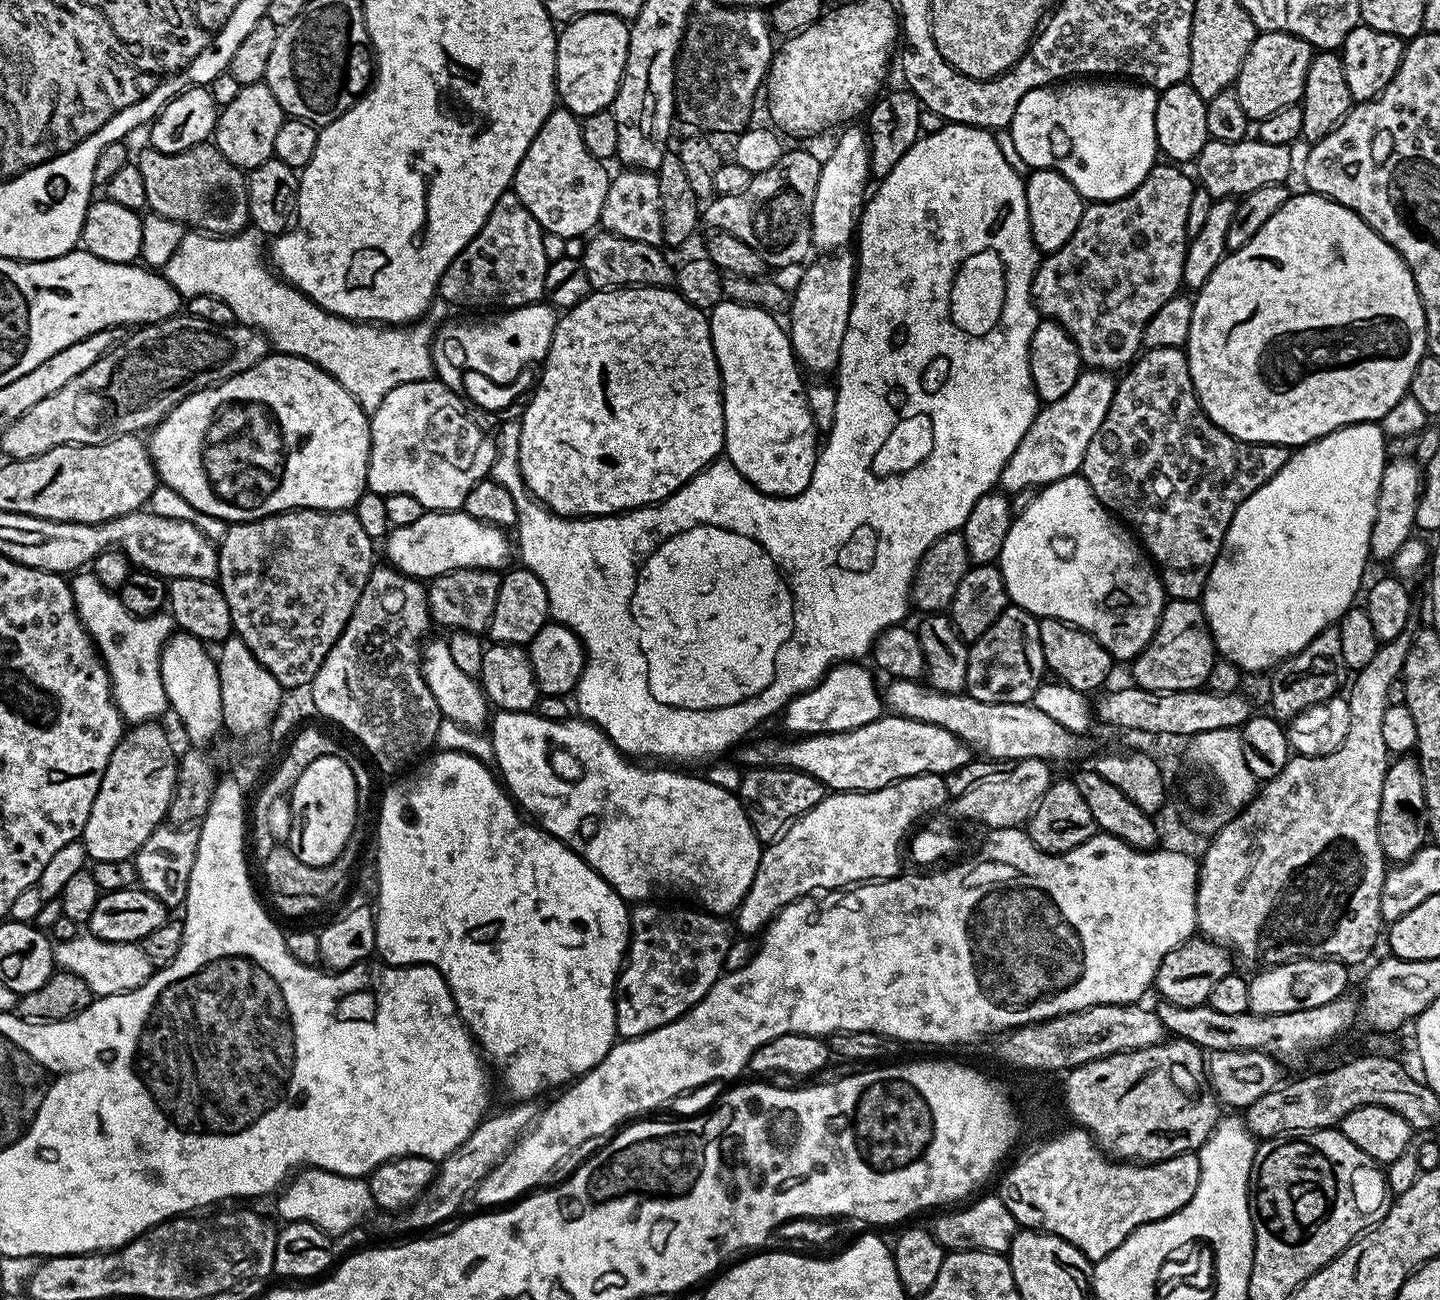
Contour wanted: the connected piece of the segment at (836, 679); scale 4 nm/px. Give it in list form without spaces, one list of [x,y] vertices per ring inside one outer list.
[[[841,662],[824,675],[819,684],[788,701],[784,716],[785,733],[816,736],[820,732],[849,732],[880,719],[886,705],[876,680],[860,662]]]

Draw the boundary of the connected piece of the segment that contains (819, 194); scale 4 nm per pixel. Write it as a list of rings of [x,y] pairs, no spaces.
[[[848,126],[836,140],[832,153],[823,157],[818,174],[818,190],[812,199],[812,247],[817,253],[831,254],[853,243],[858,232],[860,213],[864,210],[870,181],[870,150],[868,133],[863,127]]]

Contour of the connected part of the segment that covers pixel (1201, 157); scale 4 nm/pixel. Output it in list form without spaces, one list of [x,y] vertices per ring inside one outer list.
[[[1209,138],[1196,155],[1194,176],[1199,187],[1215,199],[1239,198],[1250,194],[1250,190],[1258,190],[1258,186],[1285,183],[1292,172],[1292,151],[1287,144],[1271,144],[1255,138],[1245,138],[1233,144]]]

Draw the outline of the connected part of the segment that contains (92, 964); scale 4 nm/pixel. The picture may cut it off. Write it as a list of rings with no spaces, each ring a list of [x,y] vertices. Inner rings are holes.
[[[91,934],[75,936],[70,942],[59,942],[54,948],[57,965],[70,974],[78,974],[86,986],[90,986],[93,997],[113,996],[130,990],[138,990],[153,974],[150,958],[139,943],[106,942]]]

